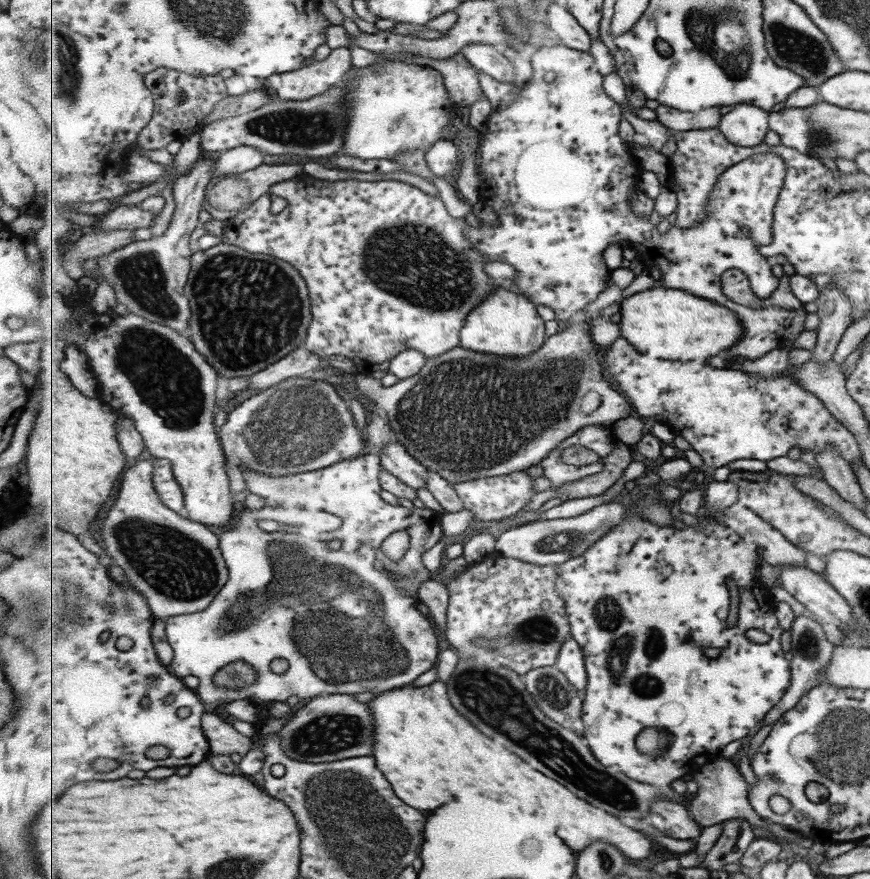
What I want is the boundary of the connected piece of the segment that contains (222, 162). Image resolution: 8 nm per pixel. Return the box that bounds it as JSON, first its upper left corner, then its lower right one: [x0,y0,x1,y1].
[216,146,266,178]

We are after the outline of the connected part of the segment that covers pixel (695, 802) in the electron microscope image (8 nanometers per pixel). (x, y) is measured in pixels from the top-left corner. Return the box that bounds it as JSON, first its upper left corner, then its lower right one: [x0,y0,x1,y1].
[688,758,764,826]

